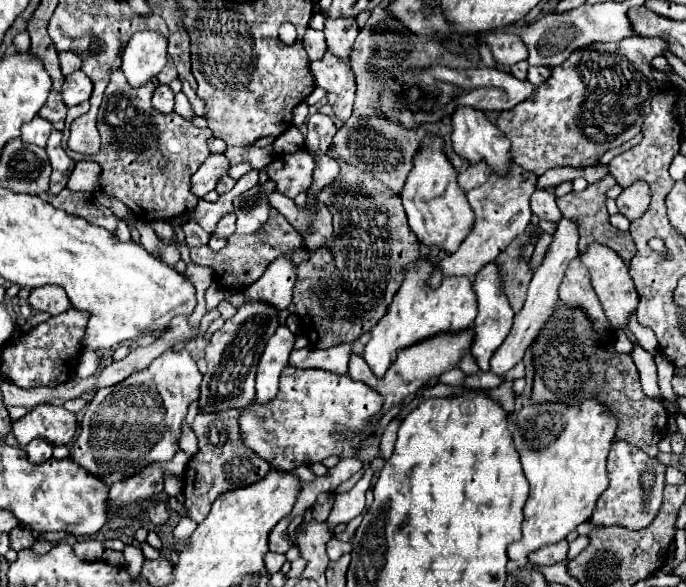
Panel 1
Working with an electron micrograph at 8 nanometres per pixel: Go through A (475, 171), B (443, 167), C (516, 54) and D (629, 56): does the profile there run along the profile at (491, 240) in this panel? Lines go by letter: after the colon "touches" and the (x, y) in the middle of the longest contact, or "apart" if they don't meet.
A: touches (480, 185)
B: touches (471, 228)
C: apart
D: touches (525, 169)

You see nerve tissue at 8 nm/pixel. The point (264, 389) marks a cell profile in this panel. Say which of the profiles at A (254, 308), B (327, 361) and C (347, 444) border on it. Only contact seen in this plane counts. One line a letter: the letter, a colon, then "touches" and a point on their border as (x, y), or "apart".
A: touches (259, 362)
B: touches (289, 356)
C: touches (276, 391)

